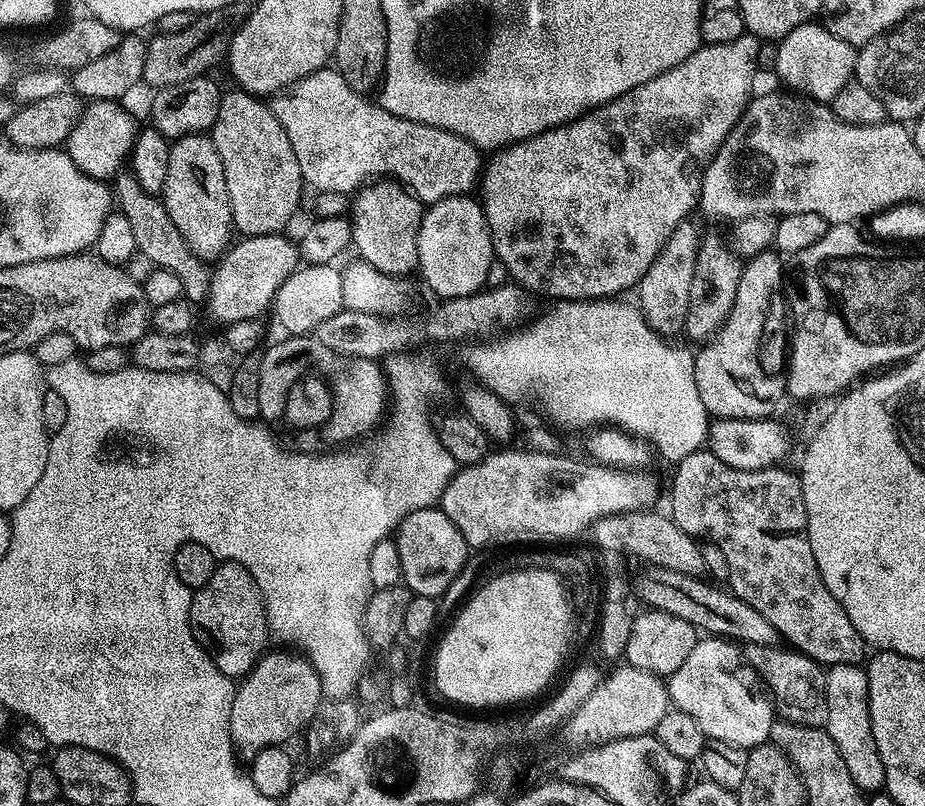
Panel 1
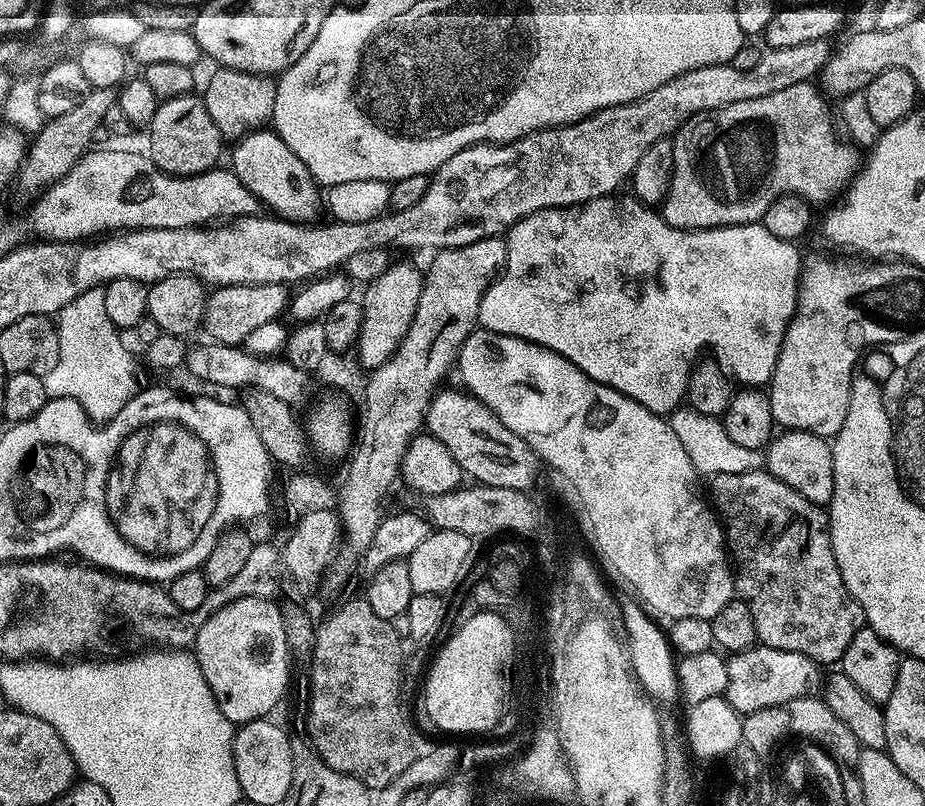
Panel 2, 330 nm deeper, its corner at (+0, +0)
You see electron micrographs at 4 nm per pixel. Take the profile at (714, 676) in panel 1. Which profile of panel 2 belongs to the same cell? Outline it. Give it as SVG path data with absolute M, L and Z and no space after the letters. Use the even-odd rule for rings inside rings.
M753 646L745 652L733 652L727 657L728 682L724 696L730 706L741 714L770 706L787 706L799 696L807 696L821 683L822 672L815 660L777 648Z

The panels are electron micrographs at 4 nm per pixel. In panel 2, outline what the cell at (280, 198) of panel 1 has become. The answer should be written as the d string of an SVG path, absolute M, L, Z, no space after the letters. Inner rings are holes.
M217 67L215 71L202 91L202 99L221 137L235 142L252 132L261 131L274 114L276 80L271 75L260 76L257 72L239 72L233 68Z

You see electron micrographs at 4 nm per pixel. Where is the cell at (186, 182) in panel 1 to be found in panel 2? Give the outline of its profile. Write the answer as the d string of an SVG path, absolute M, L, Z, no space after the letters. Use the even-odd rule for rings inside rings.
M189 94L159 101L146 135L147 151L152 161L168 176L200 176L217 167L222 137L199 95Z

